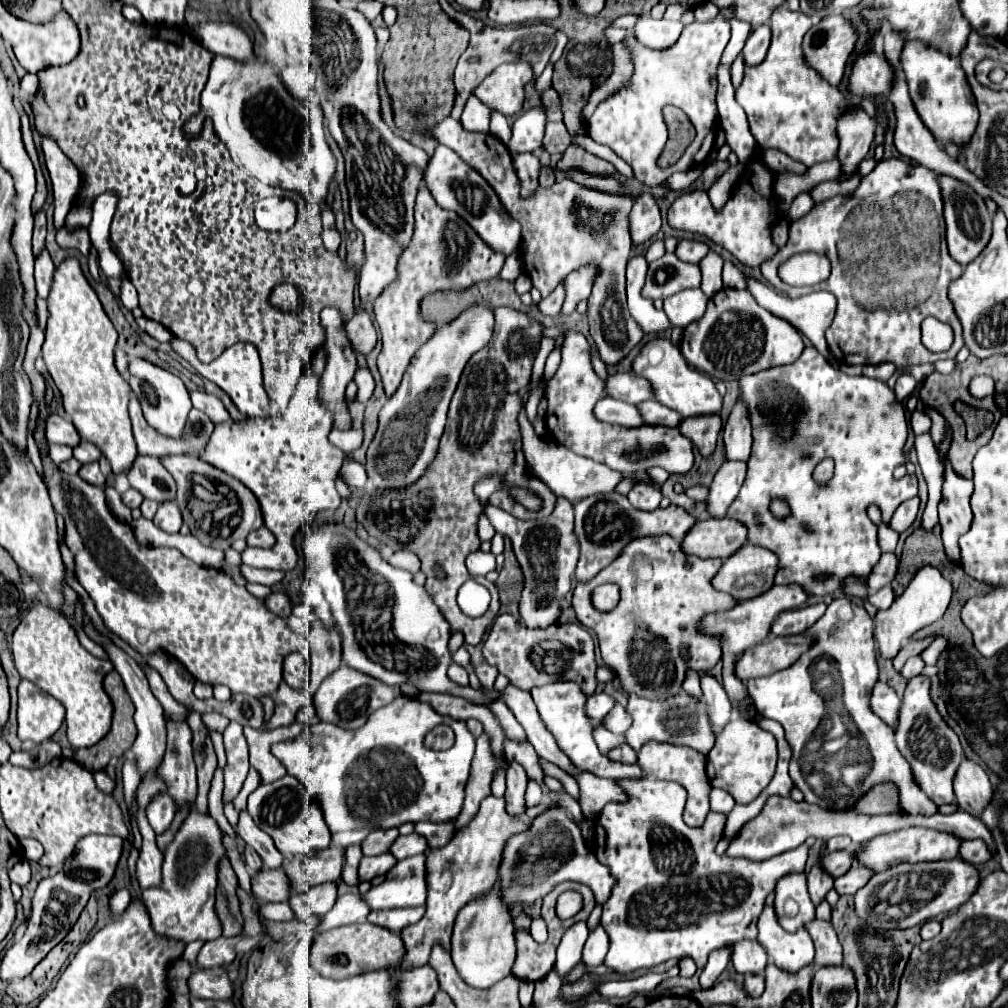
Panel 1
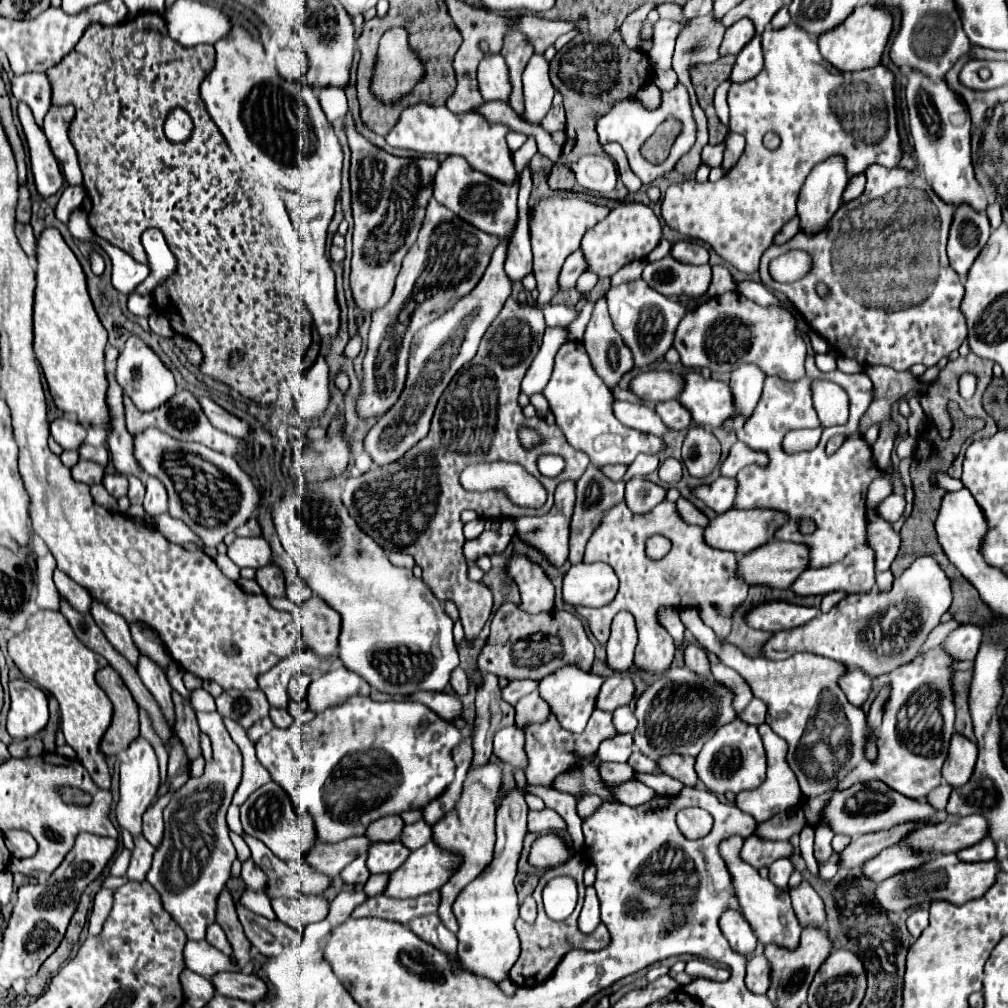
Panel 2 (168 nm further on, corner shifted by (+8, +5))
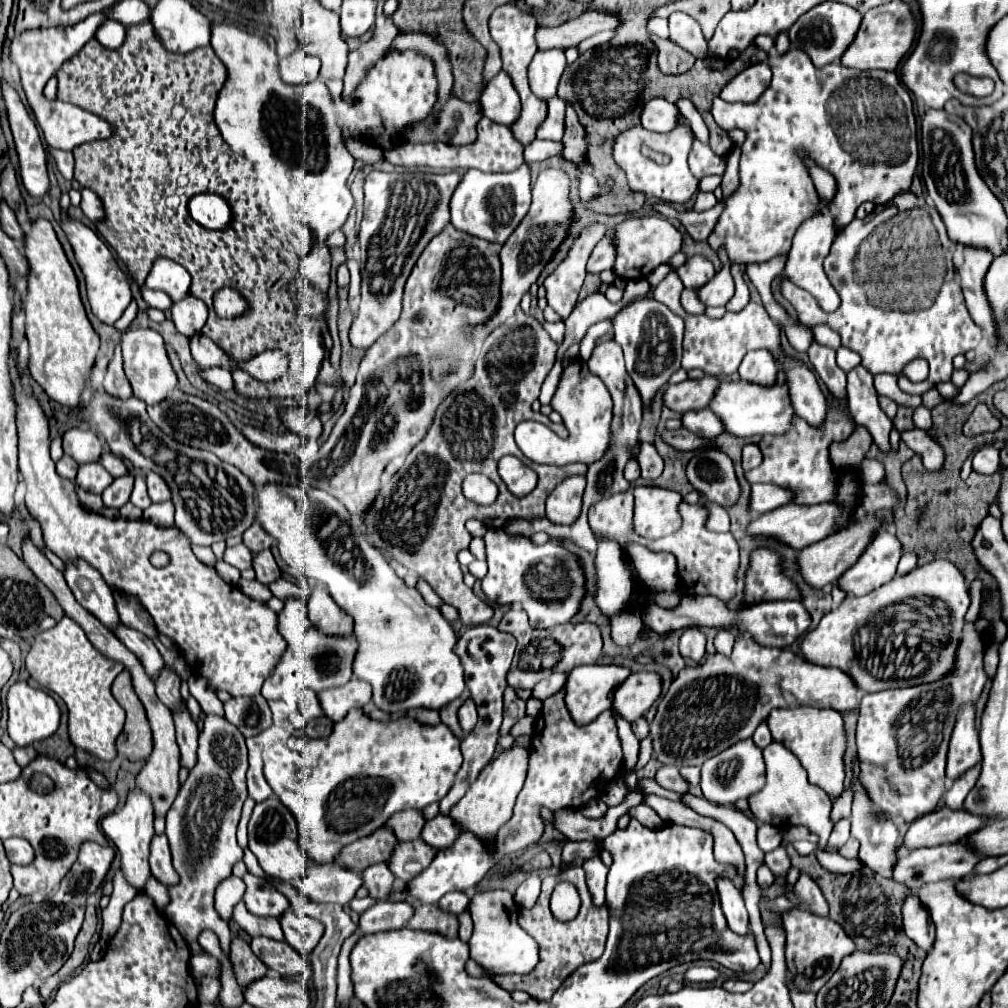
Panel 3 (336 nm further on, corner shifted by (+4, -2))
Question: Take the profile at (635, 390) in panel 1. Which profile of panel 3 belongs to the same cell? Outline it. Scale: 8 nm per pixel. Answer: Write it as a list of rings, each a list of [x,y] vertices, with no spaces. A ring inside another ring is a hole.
[[[702,377],[702,379],[686,379],[678,385],[670,385],[664,393],[664,405],[670,407],[672,411],[700,411],[706,409],[712,401],[712,393],[716,393],[716,389],[720,387],[720,379],[718,377]]]

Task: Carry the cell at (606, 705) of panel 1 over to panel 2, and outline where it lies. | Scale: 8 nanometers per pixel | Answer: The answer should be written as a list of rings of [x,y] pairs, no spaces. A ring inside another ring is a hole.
[[[614,674],[612,678],[606,678],[602,688],[600,688],[600,694],[596,698],[596,708],[600,710],[616,710],[618,706],[624,706],[632,700],[634,696],[634,684],[628,676],[622,676],[622,674]]]

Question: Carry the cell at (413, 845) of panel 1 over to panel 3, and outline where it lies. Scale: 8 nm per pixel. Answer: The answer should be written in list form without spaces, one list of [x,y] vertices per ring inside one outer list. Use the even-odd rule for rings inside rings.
[[[436,815],[434,819],[430,819],[424,825],[422,839],[436,849],[444,849],[444,847],[452,845],[456,841],[456,837],[460,837],[460,833],[462,833],[462,829],[460,829],[460,825],[456,825],[456,821],[452,821],[452,817]]]

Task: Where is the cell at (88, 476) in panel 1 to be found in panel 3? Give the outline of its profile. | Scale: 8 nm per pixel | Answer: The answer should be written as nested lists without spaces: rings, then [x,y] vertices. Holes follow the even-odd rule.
[[[84,463],[76,475],[76,485],[90,493],[102,493],[112,481],[114,477],[100,463]]]

